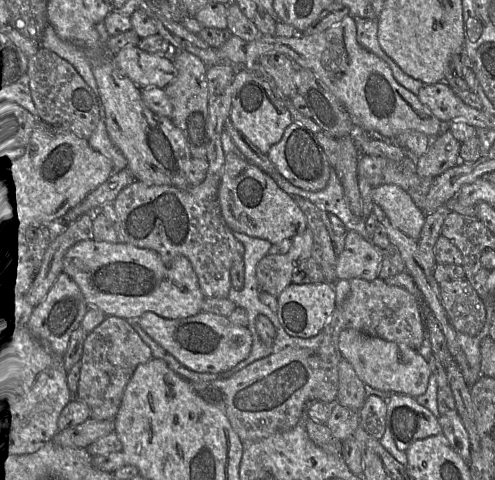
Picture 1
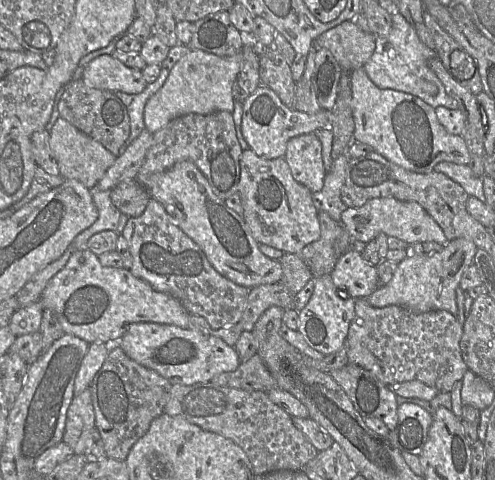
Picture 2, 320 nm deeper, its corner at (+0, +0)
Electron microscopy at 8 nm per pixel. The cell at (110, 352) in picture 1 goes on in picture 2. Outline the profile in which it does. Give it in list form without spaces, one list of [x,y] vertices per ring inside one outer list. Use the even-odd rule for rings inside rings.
[[[116,344],[90,384],[95,427],[104,443],[106,456],[125,461],[132,446],[146,434],[151,422],[164,413],[171,382],[154,370],[129,358]]]

